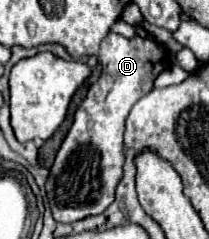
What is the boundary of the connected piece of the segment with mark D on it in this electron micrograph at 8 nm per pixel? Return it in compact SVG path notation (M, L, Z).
M110 32L102 44L100 44L100 66L102 66L102 74L100 78L90 84L86 98L82 100L82 104L76 108L74 114L74 122L56 154L56 160L50 168L48 180L46 180L46 196L50 202L50 210L54 220L58 222L76 222L84 216L92 216L92 214L100 214L104 212L112 200L114 200L114 188L118 184L118 180L122 178L122 164L124 164L124 154L122 154L122 134L124 134L124 120L130 112L130 108L152 90L154 78L166 70L170 62L170 52L156 40L152 38L132 38L126 40L120 34Z

